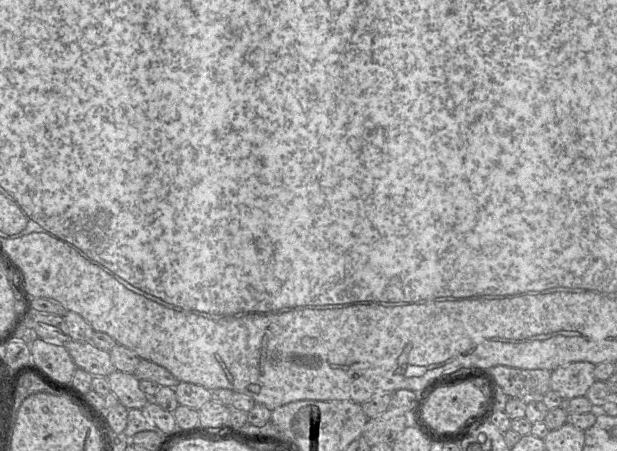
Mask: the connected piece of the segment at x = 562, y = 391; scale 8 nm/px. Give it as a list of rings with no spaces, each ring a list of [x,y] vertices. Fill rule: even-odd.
[[[575,362],[550,371],[550,390],[563,400],[586,396],[596,381],[594,368],[595,365],[588,362]]]

